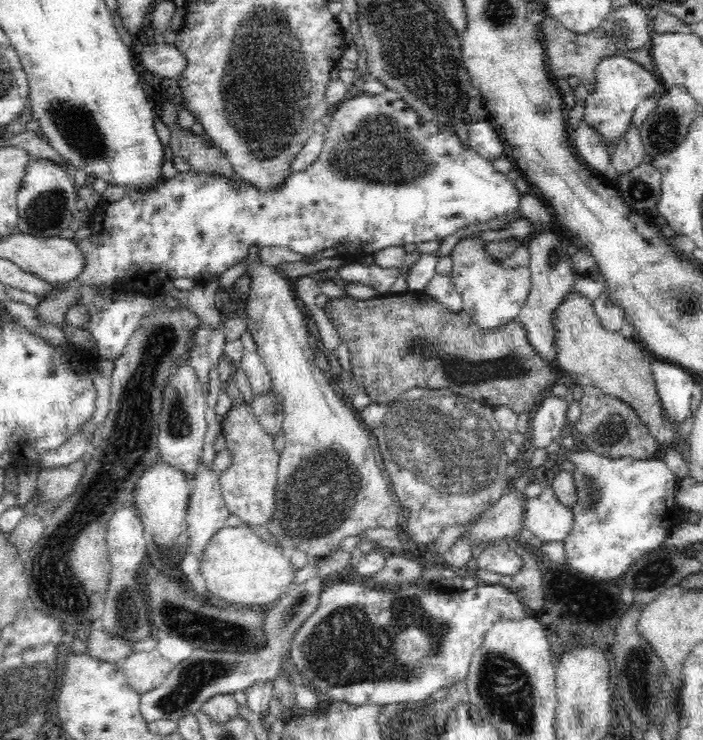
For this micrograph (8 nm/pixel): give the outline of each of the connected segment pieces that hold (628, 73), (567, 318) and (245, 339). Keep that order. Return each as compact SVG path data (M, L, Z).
M608 55L601 58L595 68L594 93L590 93L585 101L584 118L590 127L596 127L598 133L604 137L608 150L632 124L634 110L646 98L650 98L660 85L660 79L652 75L642 65L624 56Z
M573 287L562 305L558 306L554 316L554 329L556 329L554 340L556 357L562 369L572 374L587 376L600 392L619 398L623 404L633 408L633 412L646 425L661 449L676 443L678 425L666 418L656 381L652 376L650 360L640 349L640 344L636 344L636 340L629 340L618 332L606 330L600 317L595 313L593 301L573 290Z
M246 329L242 332L240 339L244 345L244 356L242 356L240 368L244 370L250 381L251 390L253 393L267 393L271 390L272 379L266 365L262 362L256 343L250 335L250 331Z

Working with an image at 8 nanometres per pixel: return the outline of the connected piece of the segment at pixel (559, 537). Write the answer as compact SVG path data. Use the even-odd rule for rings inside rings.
M543 482L542 494L538 498L527 498L524 502L524 526L542 542L563 542L574 524L574 513L555 498L554 489Z

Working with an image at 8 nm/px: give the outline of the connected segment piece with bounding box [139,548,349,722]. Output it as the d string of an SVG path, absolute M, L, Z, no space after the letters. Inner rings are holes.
M339 548L328 556L315 560L318 566L317 574L302 584L293 584L287 593L280 596L270 606L265 606L263 612L263 628L265 639L261 647L253 651L206 650L195 648L188 659L177 664L160 687L144 693L140 698L140 712L148 722L156 720L180 720L182 716L197 713L202 704L220 694L236 694L246 690L256 682L268 682L280 675L282 660L290 657L290 640L296 634L299 626L316 610L319 597L323 592L324 580L336 577L342 570L348 568L348 554Z

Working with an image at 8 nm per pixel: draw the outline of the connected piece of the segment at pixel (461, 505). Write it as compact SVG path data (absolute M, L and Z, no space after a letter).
M414 387L398 398L384 397L383 400L387 402L372 403L356 413L376 438L395 497L410 513L409 539L418 544L434 543L446 528L455 524L469 525L466 530L474 526L480 520L479 515L486 512L487 505L497 502L512 485L505 474L509 463L521 461L521 450L511 442L507 430L495 421L494 406L472 401L447 388Z

